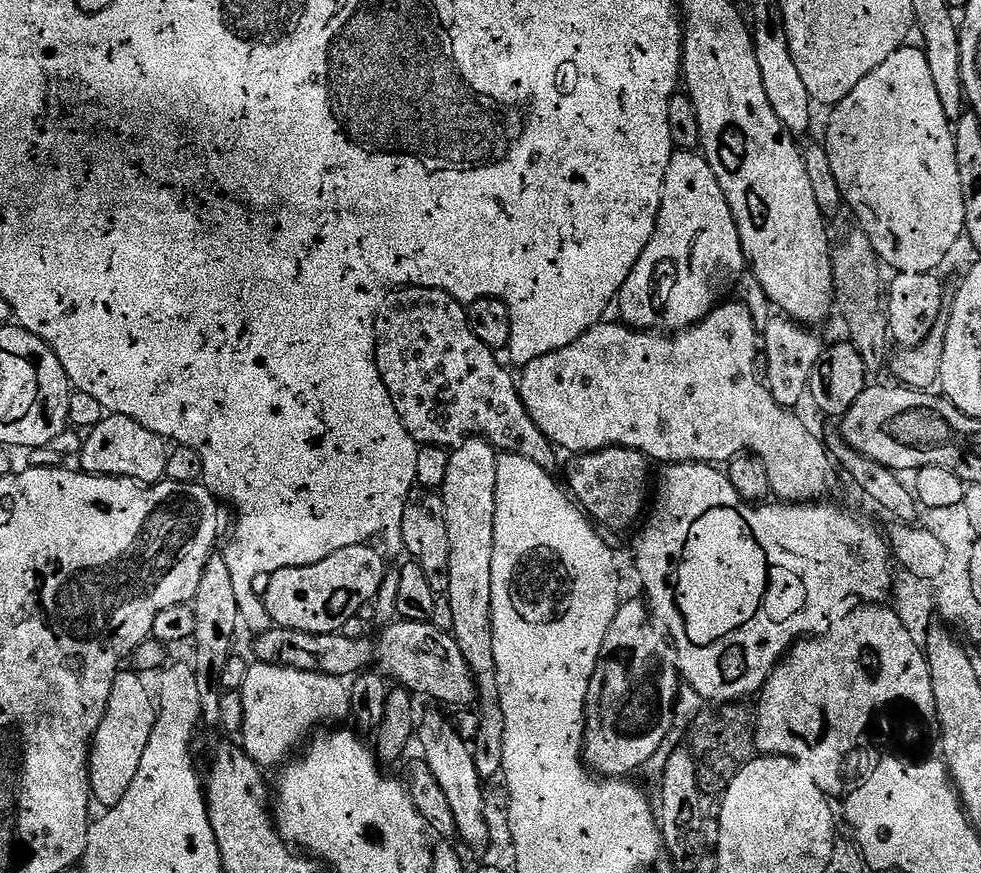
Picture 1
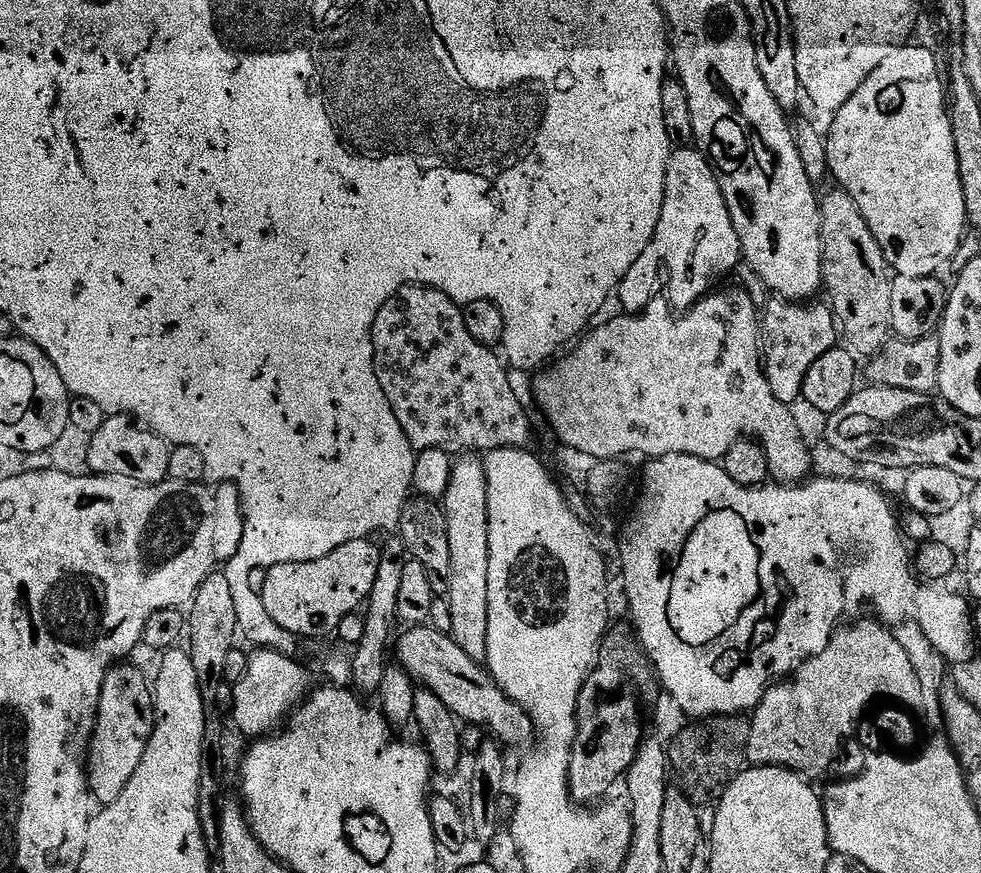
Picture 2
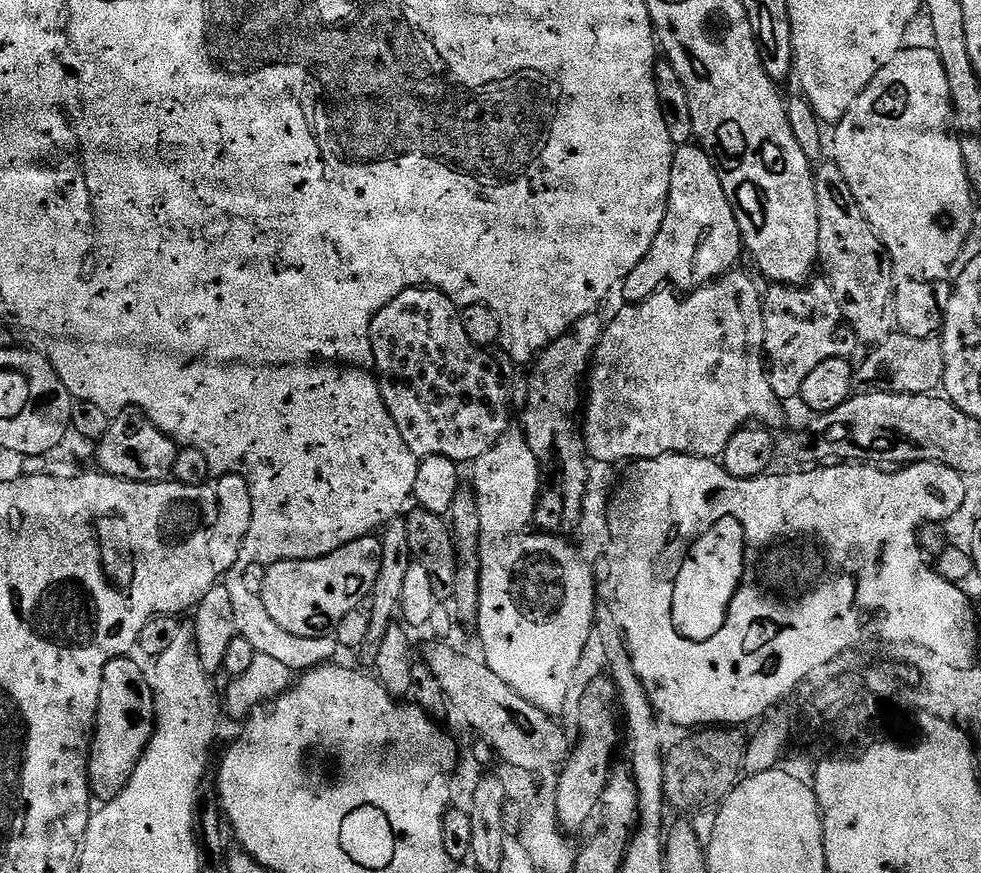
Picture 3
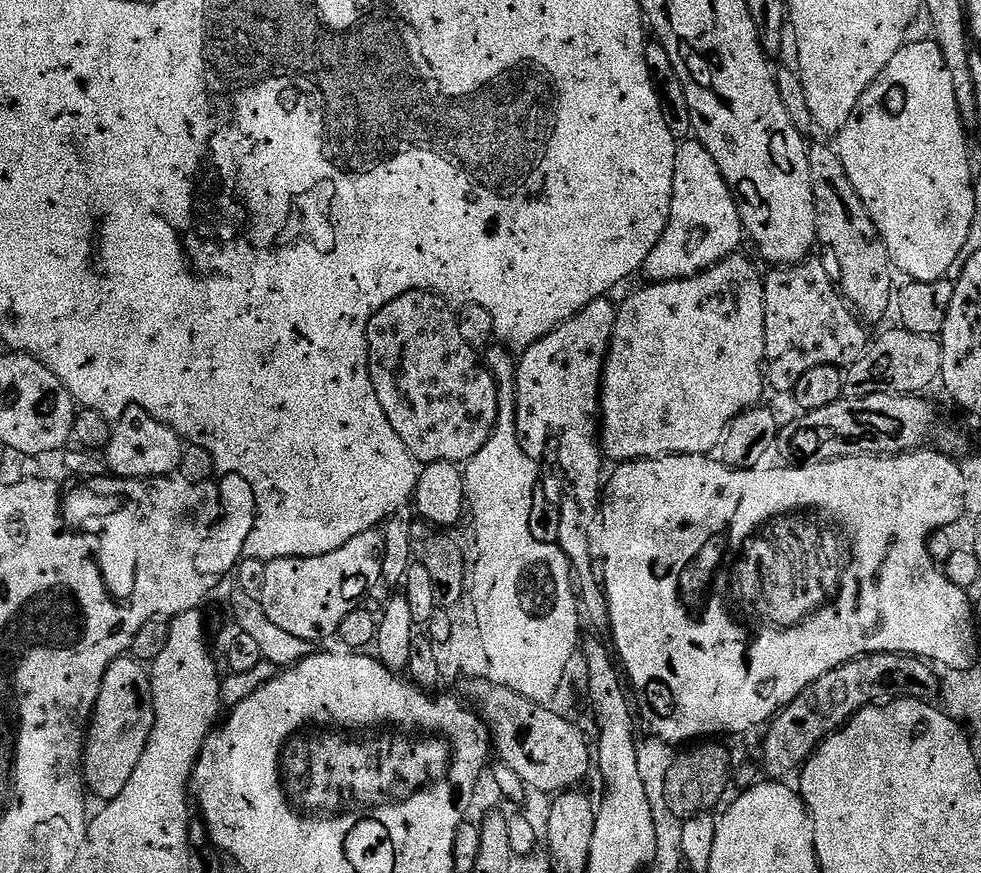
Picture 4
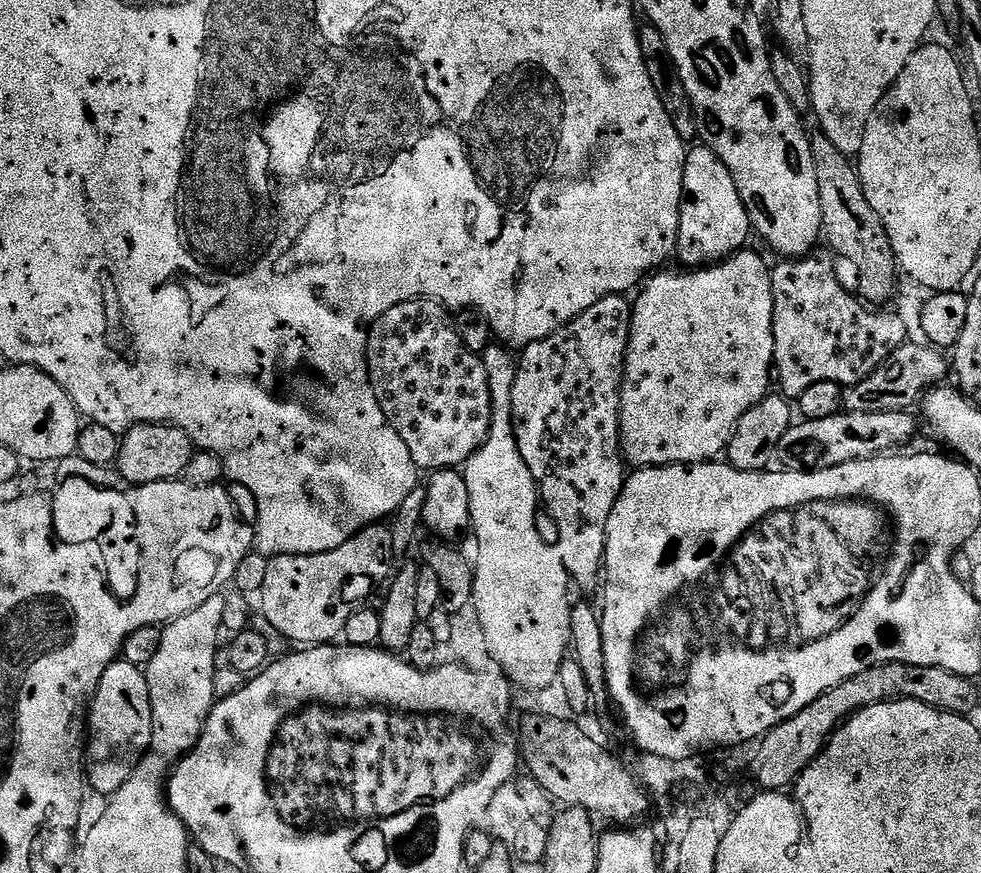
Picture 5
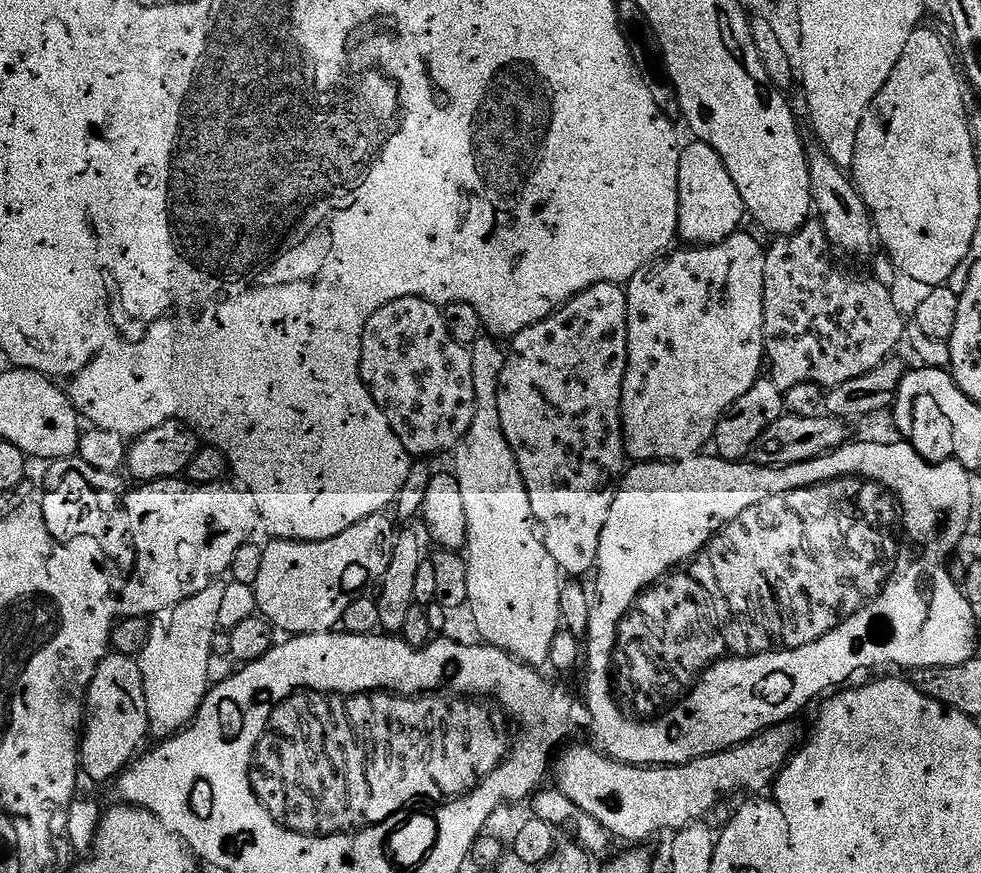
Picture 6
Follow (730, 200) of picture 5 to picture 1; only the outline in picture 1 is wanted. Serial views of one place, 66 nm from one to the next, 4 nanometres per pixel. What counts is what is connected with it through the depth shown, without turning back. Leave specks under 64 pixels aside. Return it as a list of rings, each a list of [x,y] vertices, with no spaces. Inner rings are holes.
[[[673,151],[670,166],[666,166],[666,178],[662,186],[660,213],[656,219],[654,234],[648,237],[646,250],[642,250],[642,258],[630,270],[626,282],[620,287],[618,308],[619,319],[637,330],[667,330],[675,334],[692,328],[705,320],[718,303],[718,297],[724,298],[736,284],[736,279],[746,272],[744,247],[738,234],[738,226],[730,206],[726,202],[726,194],[722,194],[722,186],[718,186],[718,178],[708,161],[699,151]]]

